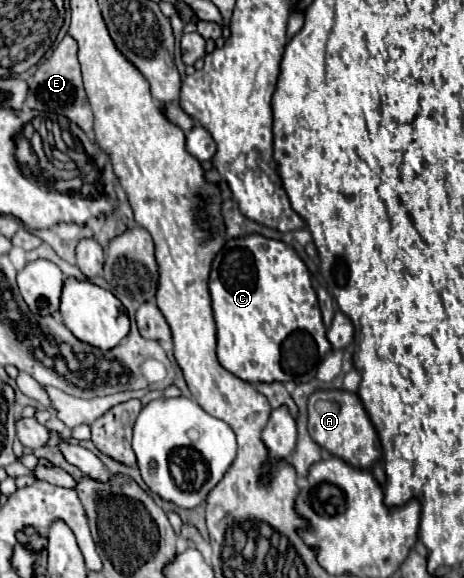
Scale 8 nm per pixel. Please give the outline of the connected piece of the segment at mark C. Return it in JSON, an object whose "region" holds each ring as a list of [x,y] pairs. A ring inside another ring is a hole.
{"region":[[[251,234],[231,238],[211,264],[209,292],[217,322],[217,358],[225,370],[247,382],[307,382],[313,368],[331,350],[317,304],[317,294],[311,288],[311,278],[305,262],[297,252],[281,240]]]}

